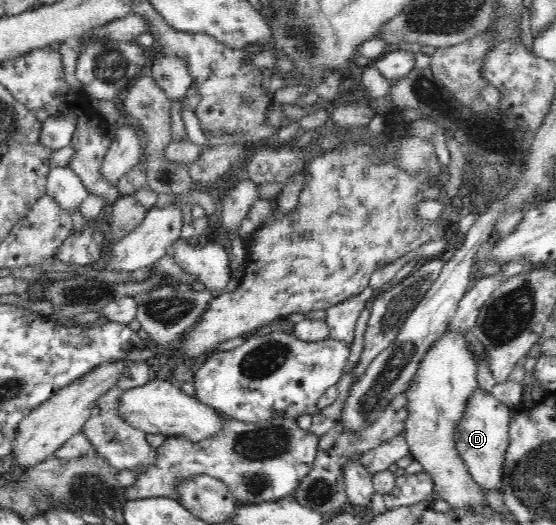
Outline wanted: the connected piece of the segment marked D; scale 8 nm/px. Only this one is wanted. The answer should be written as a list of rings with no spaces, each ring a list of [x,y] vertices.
[[[480,387],[473,391],[469,397],[463,417],[457,421],[455,427],[455,448],[467,466],[469,474],[479,486],[489,489],[489,491],[499,491],[501,489],[501,467],[505,461],[506,451],[510,442],[510,408],[498,401],[490,392]]]

